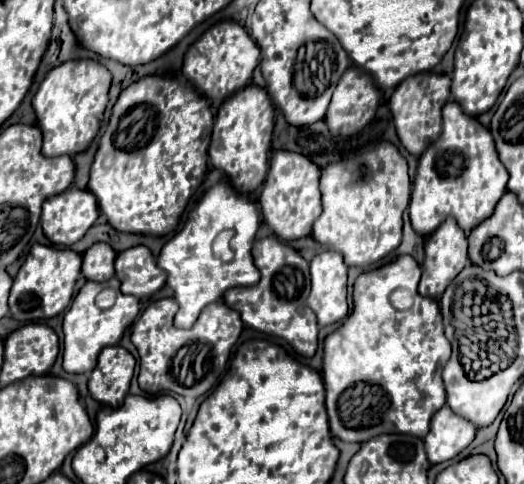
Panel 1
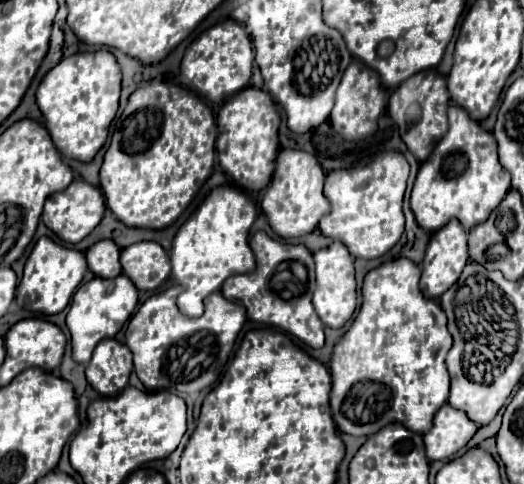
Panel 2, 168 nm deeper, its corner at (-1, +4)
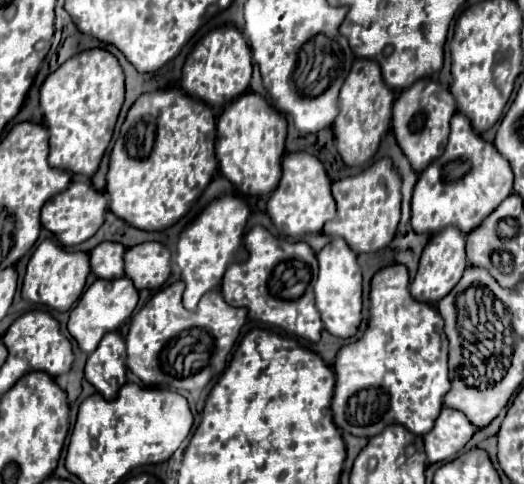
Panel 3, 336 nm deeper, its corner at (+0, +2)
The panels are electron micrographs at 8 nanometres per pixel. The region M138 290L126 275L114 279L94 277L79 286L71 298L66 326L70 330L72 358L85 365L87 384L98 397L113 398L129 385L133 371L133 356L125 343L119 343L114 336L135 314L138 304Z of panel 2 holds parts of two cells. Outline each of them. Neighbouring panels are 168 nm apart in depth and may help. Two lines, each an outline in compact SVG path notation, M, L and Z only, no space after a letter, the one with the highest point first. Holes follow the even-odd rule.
M126 275L114 279L94 277L91 281L79 286L71 298L70 310L66 317L66 326L70 330L72 358L77 363L87 365L98 342L114 338L124 325L135 314L138 304L138 290Z
M114 338L102 339L85 368L92 391L98 391L98 397L113 398L129 385L133 356L125 343Z

